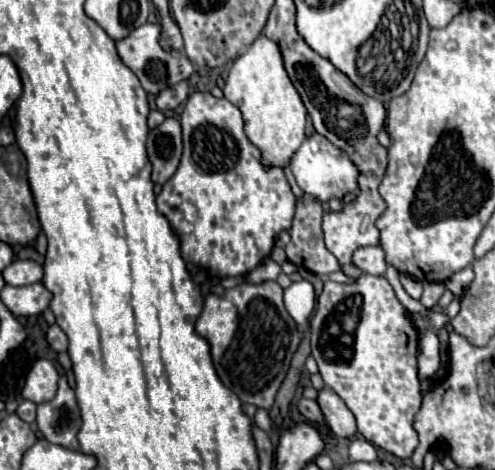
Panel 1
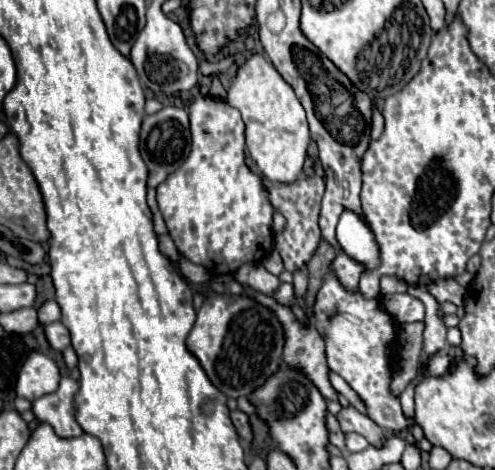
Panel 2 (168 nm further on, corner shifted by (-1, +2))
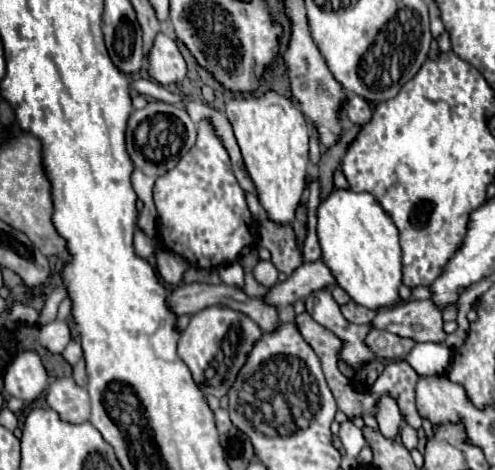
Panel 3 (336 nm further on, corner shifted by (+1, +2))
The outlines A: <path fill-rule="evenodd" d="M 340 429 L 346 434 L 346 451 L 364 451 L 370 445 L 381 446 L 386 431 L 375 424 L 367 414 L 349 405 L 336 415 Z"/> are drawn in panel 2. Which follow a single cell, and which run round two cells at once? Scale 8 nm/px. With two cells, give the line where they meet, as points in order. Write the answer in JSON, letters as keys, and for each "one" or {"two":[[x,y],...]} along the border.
{"A":{"two":[[346,434],[356,432],[370,444]]}}

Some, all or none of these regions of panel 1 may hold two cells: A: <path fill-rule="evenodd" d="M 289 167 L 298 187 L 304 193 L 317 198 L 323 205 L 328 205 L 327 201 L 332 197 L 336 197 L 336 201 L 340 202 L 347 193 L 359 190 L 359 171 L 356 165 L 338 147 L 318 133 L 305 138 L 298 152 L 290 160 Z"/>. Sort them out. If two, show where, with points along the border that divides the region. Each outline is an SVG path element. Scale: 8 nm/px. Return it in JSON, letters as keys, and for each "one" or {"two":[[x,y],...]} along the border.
{"A":"one"}

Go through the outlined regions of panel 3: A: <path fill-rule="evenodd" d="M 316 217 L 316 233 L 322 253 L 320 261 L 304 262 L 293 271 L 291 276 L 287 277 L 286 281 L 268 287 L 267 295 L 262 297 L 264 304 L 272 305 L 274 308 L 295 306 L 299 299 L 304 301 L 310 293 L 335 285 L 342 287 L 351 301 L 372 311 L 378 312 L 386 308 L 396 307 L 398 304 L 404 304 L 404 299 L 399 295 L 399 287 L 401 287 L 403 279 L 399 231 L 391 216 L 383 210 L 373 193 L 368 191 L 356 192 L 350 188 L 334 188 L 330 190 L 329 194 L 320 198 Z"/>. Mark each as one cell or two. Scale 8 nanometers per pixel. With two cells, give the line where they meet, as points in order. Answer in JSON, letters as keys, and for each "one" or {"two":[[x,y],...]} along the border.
{"A":{"two":[[320,259],[332,274],[336,284]]}}

